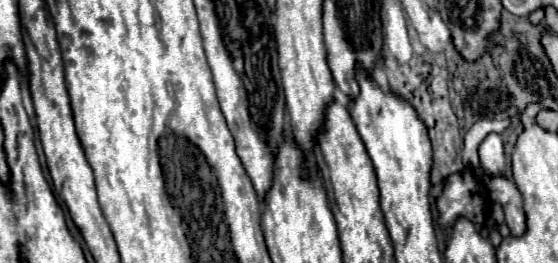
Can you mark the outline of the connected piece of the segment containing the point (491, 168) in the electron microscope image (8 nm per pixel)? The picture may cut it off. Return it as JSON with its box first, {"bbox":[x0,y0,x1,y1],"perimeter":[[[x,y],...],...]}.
{"bbox":[478,133,506,177],"perimeter":[[[490,133],[480,143],[478,155],[480,155],[480,169],[486,177],[504,177],[506,159],[504,159],[504,145],[498,133]]]}

